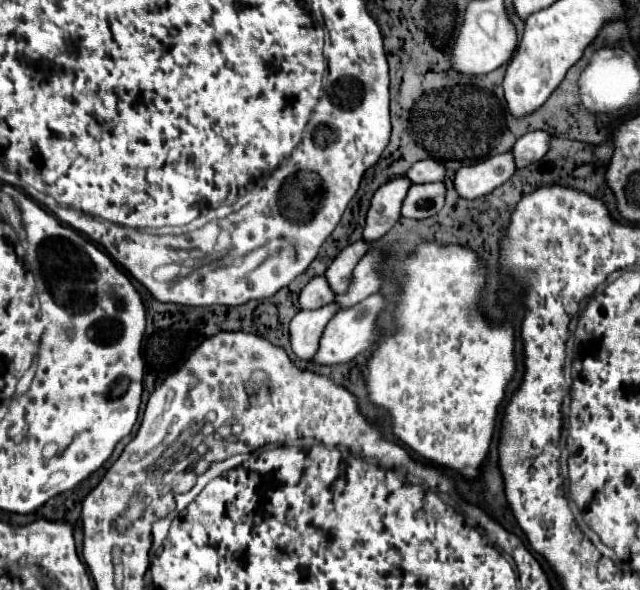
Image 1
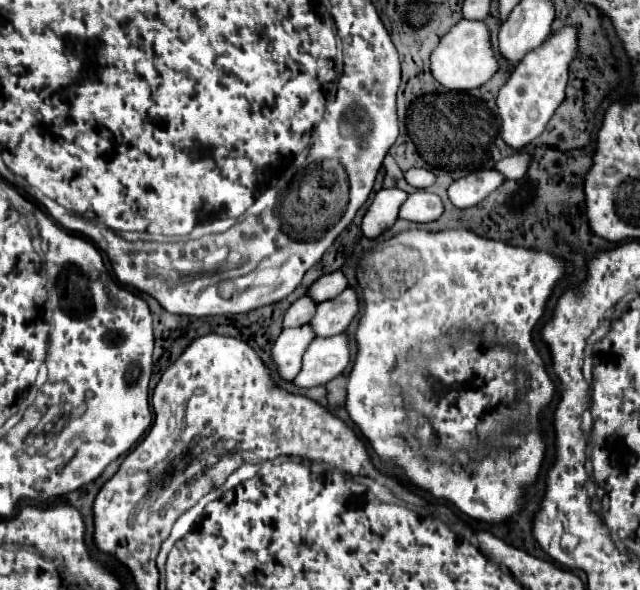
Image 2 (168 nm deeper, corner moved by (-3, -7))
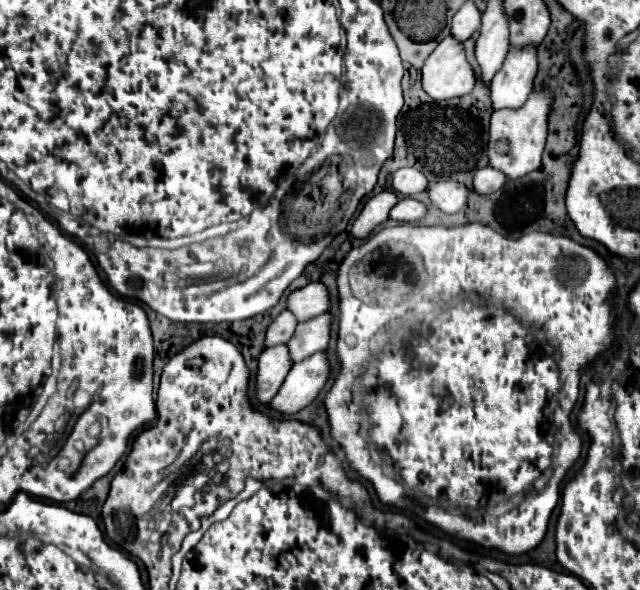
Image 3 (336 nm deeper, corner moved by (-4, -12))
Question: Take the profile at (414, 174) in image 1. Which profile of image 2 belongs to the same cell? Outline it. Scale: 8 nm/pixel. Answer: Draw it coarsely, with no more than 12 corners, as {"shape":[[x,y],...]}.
{"shape":[[427,169],[405,171],[405,181],[417,189],[433,185],[435,175]]}

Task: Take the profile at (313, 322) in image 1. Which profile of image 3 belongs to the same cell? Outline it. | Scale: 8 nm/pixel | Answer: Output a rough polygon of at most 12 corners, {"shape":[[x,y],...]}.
{"shape":[[286,344],[266,348],[256,396],[268,404],[292,368]]}

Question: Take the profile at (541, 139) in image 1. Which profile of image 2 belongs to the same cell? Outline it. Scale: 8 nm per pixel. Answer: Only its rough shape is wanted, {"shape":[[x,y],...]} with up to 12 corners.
{"shape":[[515,153],[493,165],[505,179],[521,179],[529,167],[527,153]]}

